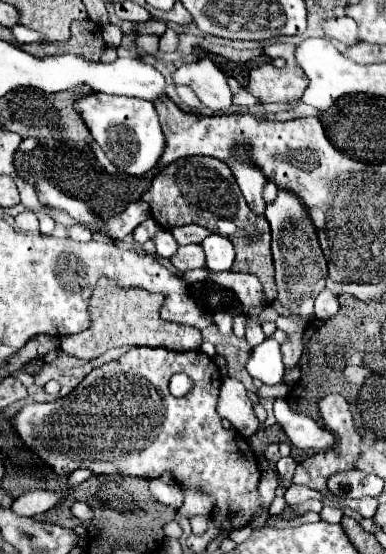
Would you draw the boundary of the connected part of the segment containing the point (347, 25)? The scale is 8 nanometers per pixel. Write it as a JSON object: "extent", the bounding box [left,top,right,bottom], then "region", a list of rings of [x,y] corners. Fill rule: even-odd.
{"extent":[325,17,359,45],"region":[[[339,17],[339,19],[325,23],[325,33],[345,45],[353,45],[359,41],[355,29],[357,29],[357,23],[351,17]]]}

